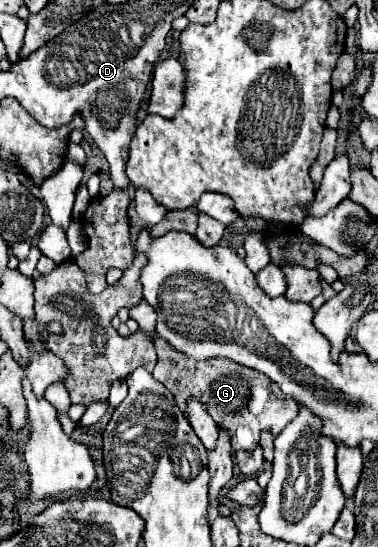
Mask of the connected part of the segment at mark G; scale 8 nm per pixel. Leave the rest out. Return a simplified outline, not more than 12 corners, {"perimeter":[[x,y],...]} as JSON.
{"perimeter":[[157,337],[153,377],[199,397],[233,449],[279,435],[297,403],[259,371],[197,361]]}

